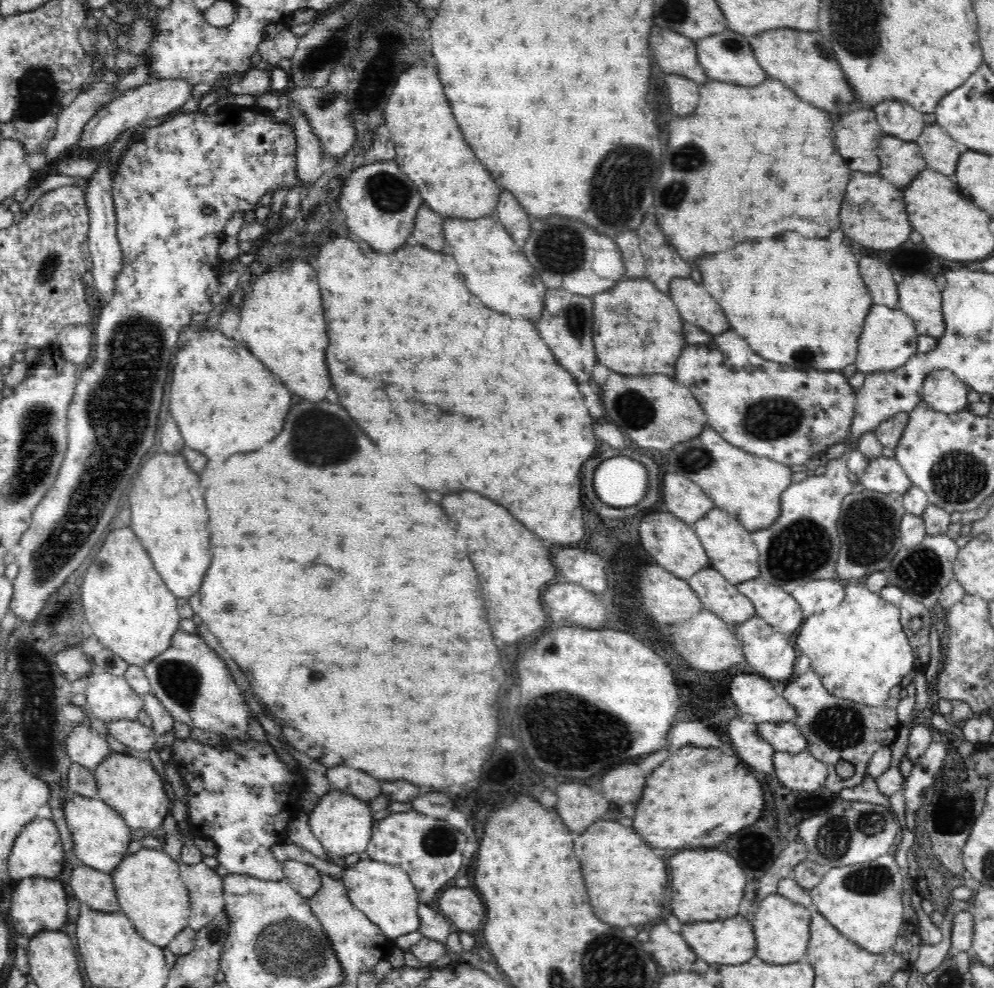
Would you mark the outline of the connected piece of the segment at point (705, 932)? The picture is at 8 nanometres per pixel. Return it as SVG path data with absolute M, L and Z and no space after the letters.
M739 914L721 921L715 919L714 921L683 923L680 933L683 941L694 951L694 955L706 963L736 966L738 963L748 962L750 958L756 957L755 936L751 921Z

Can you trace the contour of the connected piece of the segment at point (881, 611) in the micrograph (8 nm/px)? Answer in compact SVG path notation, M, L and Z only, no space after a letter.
M851 580L843 588L843 600L834 609L804 618L798 629L796 645L810 658L811 668L829 691L852 702L866 706L880 706L889 697L891 688L900 684L906 674L915 668L911 643L901 625L899 609L885 602L879 593L873 593L860 580Z

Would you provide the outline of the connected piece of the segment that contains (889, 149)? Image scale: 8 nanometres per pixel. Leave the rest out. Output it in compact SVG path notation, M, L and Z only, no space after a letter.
M883 134L878 139L876 153L879 158L878 174L900 189L927 167L915 141L903 141L898 137Z

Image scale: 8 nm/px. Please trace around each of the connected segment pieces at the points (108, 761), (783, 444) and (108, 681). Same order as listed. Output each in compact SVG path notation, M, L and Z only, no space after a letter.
M111 751L95 766L93 775L98 789L97 796L122 815L130 830L141 828L148 830L146 834L155 834L171 807L168 806L164 782L153 765L133 753Z
M732 330L713 335L711 341L705 343L695 343L683 346L678 358L674 363L675 379L687 386L694 398L699 402L702 407L703 413L706 415L706 422L722 437L724 437L730 444L741 447L742 450L749 451L752 454L758 455L761 458L770 458L775 462L785 464L790 468L793 465L806 464L808 460L814 455L824 456L827 448L833 444L843 442L846 444L847 438L851 433L850 423L853 419L853 406L855 401L855 389L848 383L848 377L844 376L838 371L817 371L817 370L794 370L794 367L782 368L780 363L766 360L762 358L755 350L750 348L743 338L738 338L738 334L734 334Z
M94 670L94 673L88 674L87 680L85 708L90 708L94 713L92 716L100 720L137 720L138 712L143 710L143 698L129 685L125 677Z

